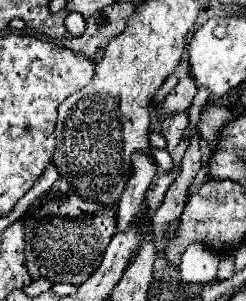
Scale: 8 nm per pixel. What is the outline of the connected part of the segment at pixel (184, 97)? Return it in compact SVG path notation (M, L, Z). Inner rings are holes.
M186 55L182 57L182 61L178 63L178 73L180 73L180 81L178 85L174 87L174 91L164 99L164 103L160 105L160 119L170 115L170 113L178 113L178 111L186 111L196 95L196 89L194 89L194 83L190 81L188 77L188 59Z

